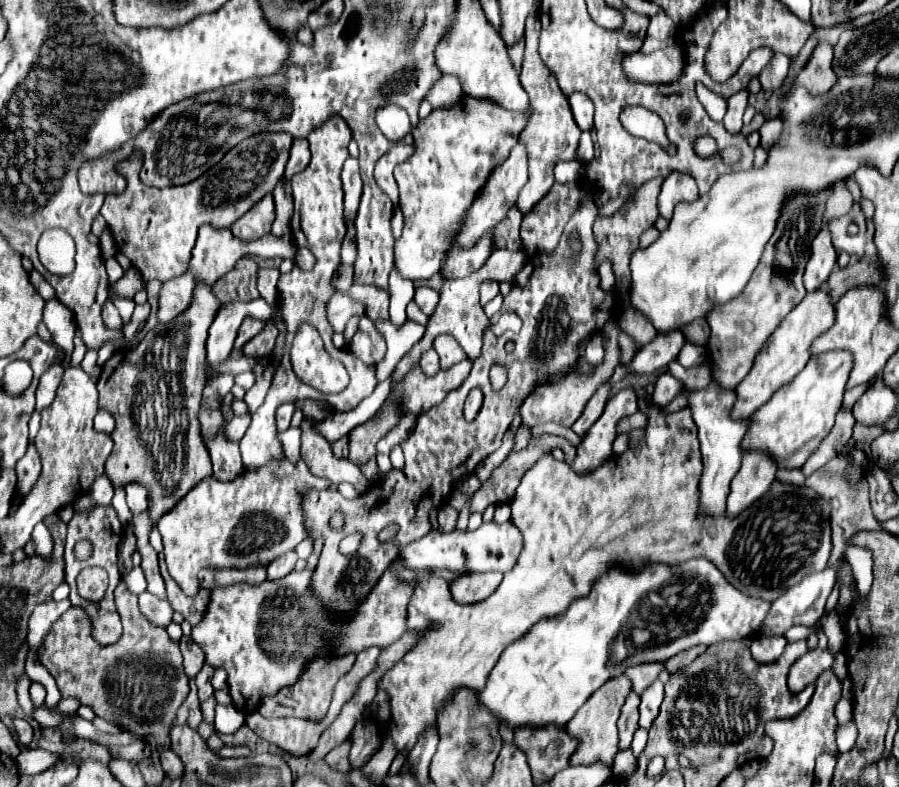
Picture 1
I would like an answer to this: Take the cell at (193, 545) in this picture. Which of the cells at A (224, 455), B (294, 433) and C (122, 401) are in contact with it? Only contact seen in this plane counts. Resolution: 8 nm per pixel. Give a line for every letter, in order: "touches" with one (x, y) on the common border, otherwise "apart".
A: touches (228, 480)
B: touches (292, 462)
C: touches (181, 497)

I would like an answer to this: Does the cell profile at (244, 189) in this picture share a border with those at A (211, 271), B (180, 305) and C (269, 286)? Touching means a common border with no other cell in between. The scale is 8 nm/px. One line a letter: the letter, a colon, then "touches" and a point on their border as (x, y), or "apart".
A: touches (196, 238)
B: touches (175, 277)
C: apart

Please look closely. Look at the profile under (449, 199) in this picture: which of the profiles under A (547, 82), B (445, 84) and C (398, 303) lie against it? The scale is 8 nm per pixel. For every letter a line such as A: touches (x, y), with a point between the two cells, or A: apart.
A: touches (527, 123)
B: touches (449, 105)
C: touches (405, 278)

